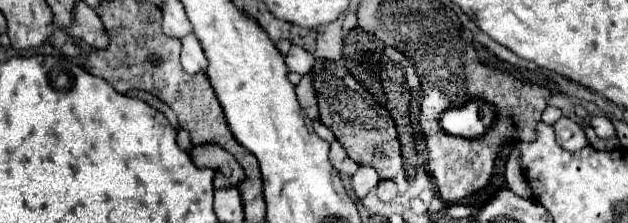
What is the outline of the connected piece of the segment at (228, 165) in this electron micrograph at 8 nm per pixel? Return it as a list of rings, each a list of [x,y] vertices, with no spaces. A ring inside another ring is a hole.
[[[215,144],[195,146],[189,154],[197,168],[211,168],[215,172],[213,184],[217,190],[231,188],[231,186],[237,188],[245,180],[245,172],[239,166],[239,162],[227,150],[215,146]]]

